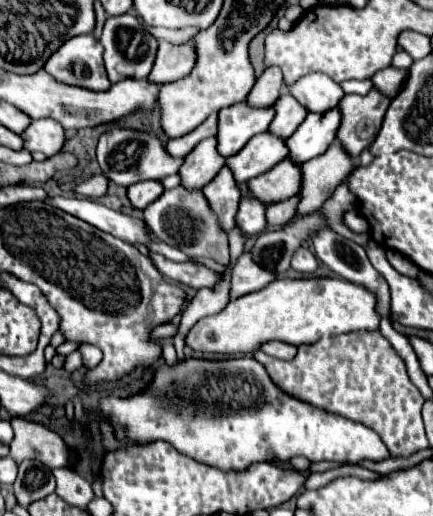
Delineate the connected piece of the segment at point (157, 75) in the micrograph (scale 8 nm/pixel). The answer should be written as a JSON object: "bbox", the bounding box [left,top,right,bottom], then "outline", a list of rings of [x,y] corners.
{"bbox":[148,40,194,84],"outline":[[[160,40],[158,60],[154,62],[148,82],[164,84],[170,80],[178,80],[182,76],[188,76],[192,68],[194,68],[194,46],[190,42],[182,46],[172,46]]]}

